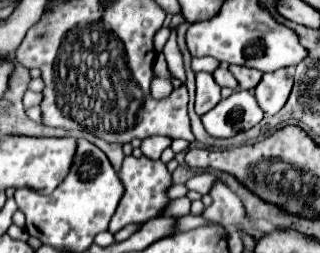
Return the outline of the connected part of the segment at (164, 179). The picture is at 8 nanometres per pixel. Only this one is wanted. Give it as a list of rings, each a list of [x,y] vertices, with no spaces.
[[[127,156],[123,160],[123,168],[119,172],[119,178],[125,186],[125,194],[111,218],[109,230],[115,234],[117,230],[121,230],[125,224],[131,222],[147,222],[149,218],[155,218],[161,214],[161,210],[167,206],[169,198],[165,198],[165,190],[171,186],[171,174],[167,170],[167,166],[161,160],[151,160],[147,156],[135,158],[135,156]]]

